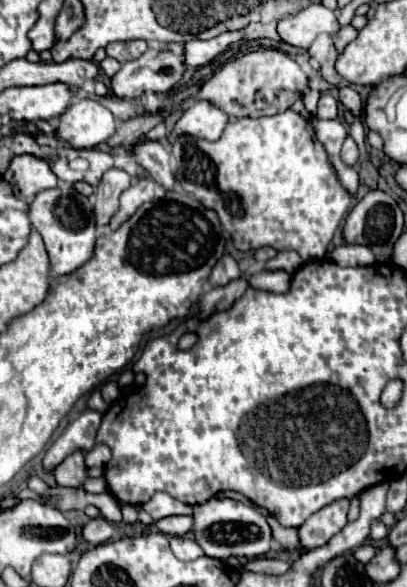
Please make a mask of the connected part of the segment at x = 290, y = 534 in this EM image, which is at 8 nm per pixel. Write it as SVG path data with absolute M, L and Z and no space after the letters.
M268 517L268 523L272 527L272 535L274 541L278 541L278 545L282 549L296 549L300 547L300 539L298 539L298 527L282 527L274 517Z

